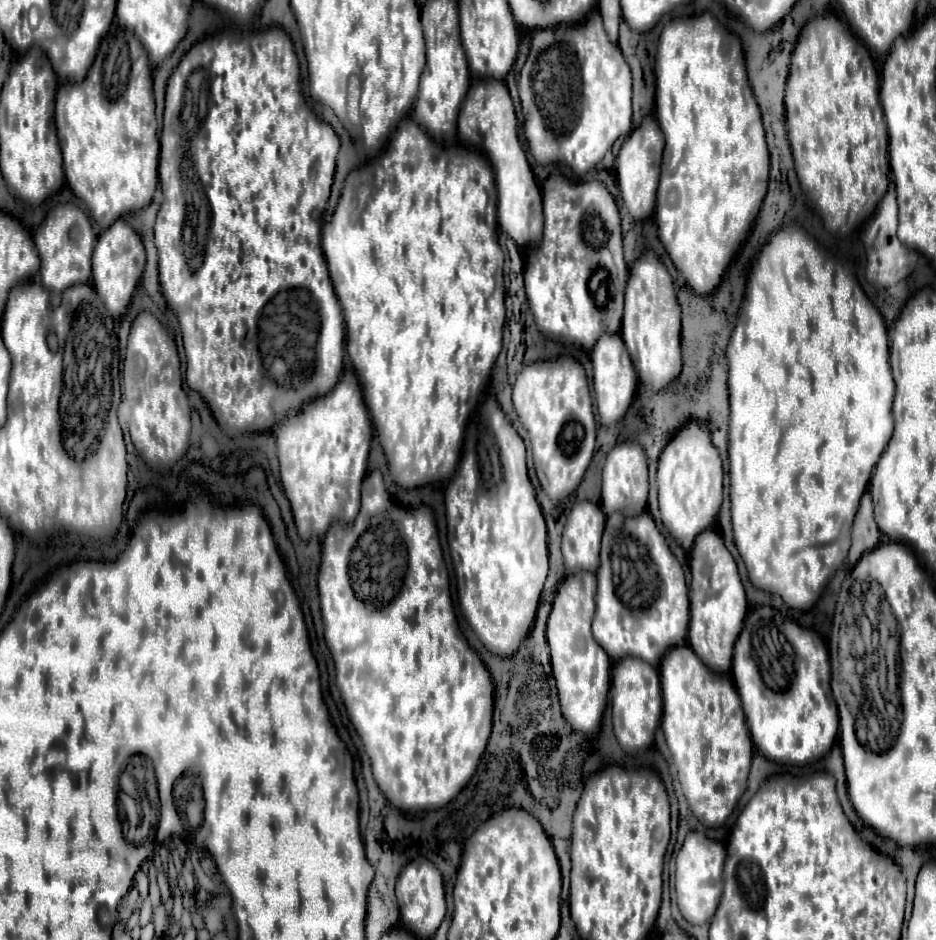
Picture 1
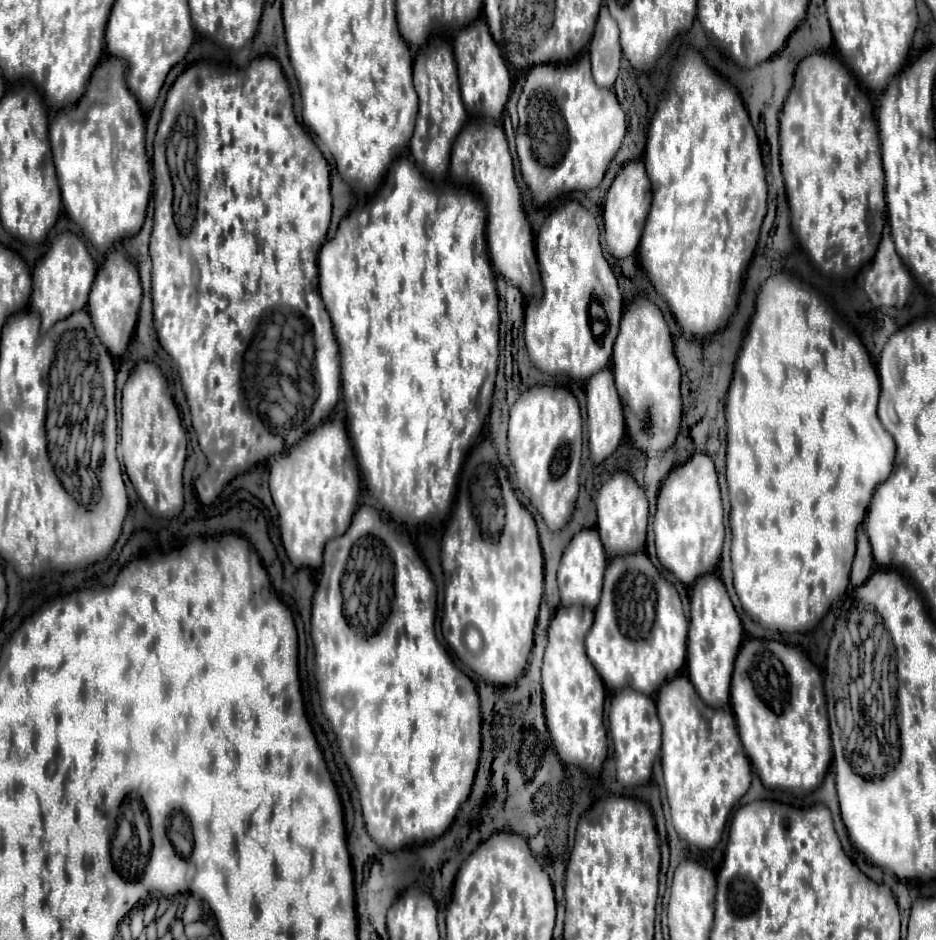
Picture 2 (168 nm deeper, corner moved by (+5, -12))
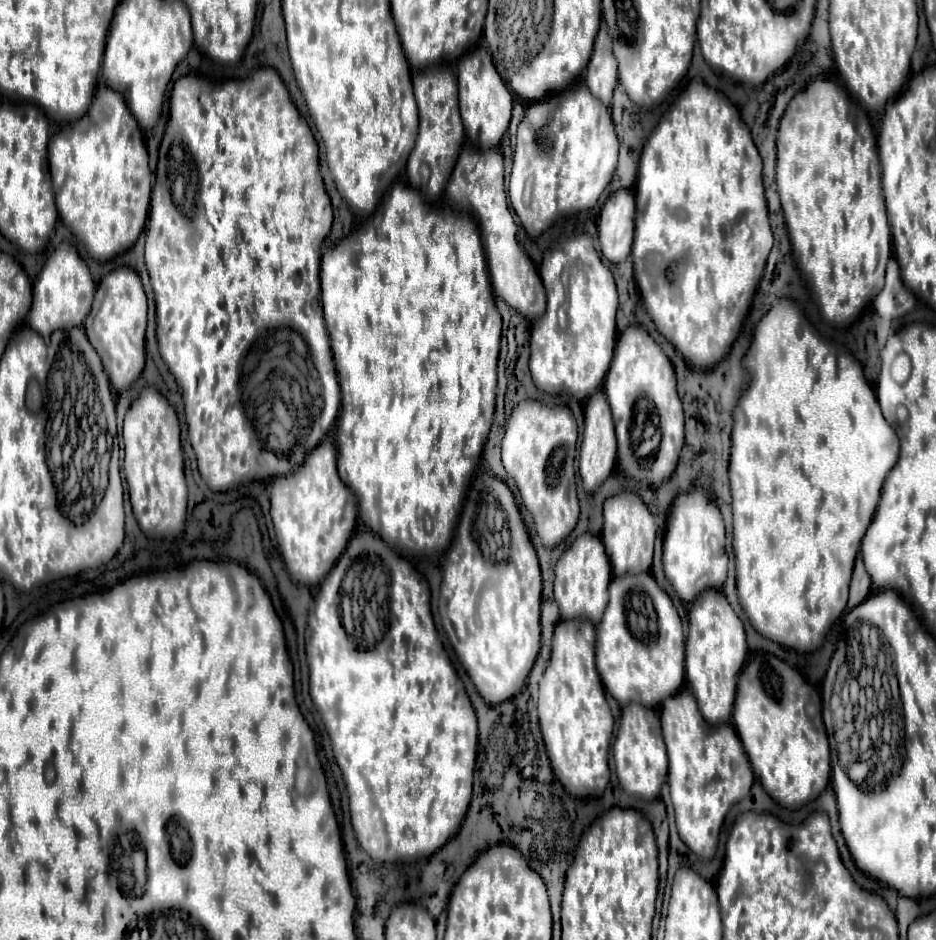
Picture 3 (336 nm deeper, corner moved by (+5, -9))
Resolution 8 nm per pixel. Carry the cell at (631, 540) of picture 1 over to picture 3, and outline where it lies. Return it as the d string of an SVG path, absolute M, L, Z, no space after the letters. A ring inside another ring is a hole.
M647 571L637 575L615 577L609 585L609 603L603 619L595 627L597 643L595 643L595 661L599 677L605 689L621 703L641 703L645 707L657 707L665 697L677 693L683 685L685 677L685 637L679 613L671 601L671 597L657 585L655 577Z

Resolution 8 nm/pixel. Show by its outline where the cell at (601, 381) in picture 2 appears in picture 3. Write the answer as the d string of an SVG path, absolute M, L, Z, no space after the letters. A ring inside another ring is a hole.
M597 389L597 393L593 393L593 397L589 397L589 401L585 403L585 433L579 451L579 473L583 477L583 487L587 493L597 491L599 485L607 479L607 475L615 465L615 457L617 457L617 439L615 439L613 413L609 409L603 389Z

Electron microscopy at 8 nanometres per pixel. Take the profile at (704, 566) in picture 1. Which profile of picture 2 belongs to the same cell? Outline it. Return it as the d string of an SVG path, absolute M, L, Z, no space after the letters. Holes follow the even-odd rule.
M701 576L691 588L691 624L687 640L687 676L697 688L697 694L711 708L729 706L729 686L733 662L743 642L741 620L729 600L723 582L715 576Z

